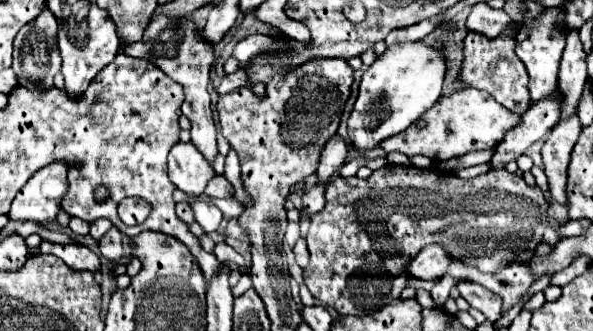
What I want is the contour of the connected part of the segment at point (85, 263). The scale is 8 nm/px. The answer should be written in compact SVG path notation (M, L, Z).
M43 241L39 245L39 251L41 253L51 253L51 255L63 259L75 271L83 271L83 269L99 271L99 267L101 267L99 257L91 249L87 249L85 245L77 247L77 245L57 245L57 243Z

